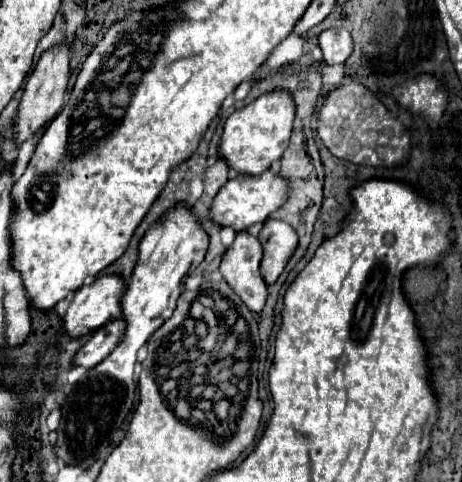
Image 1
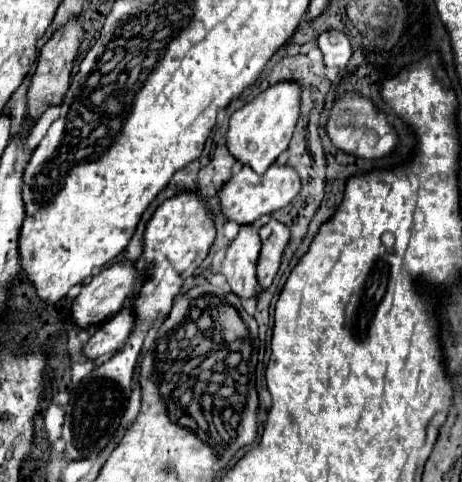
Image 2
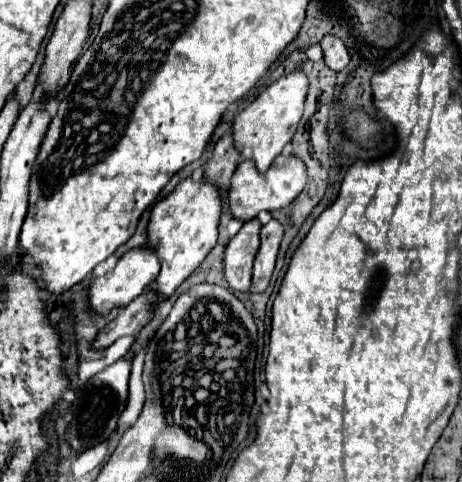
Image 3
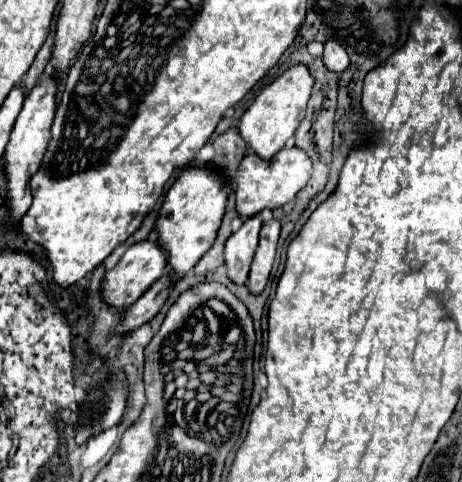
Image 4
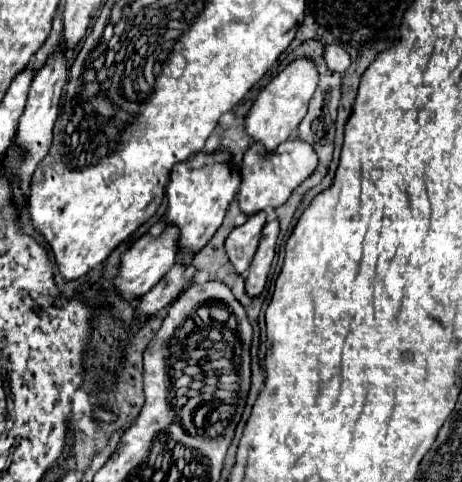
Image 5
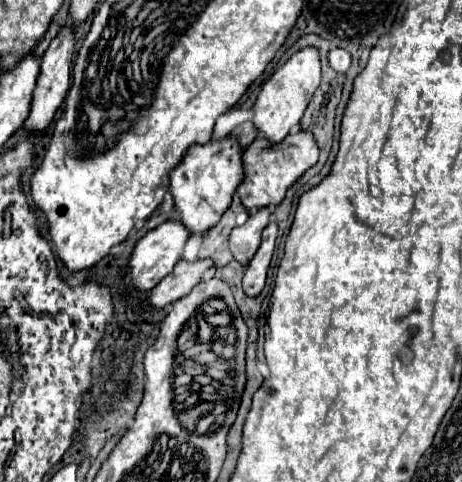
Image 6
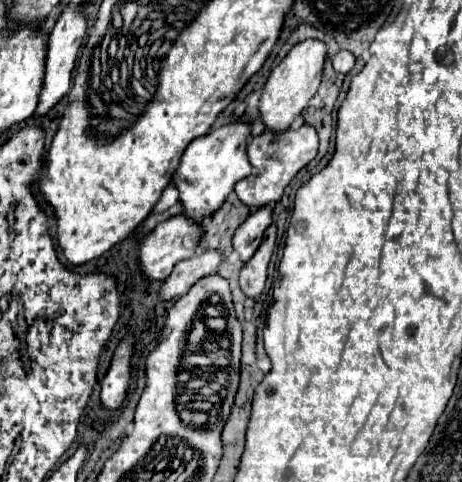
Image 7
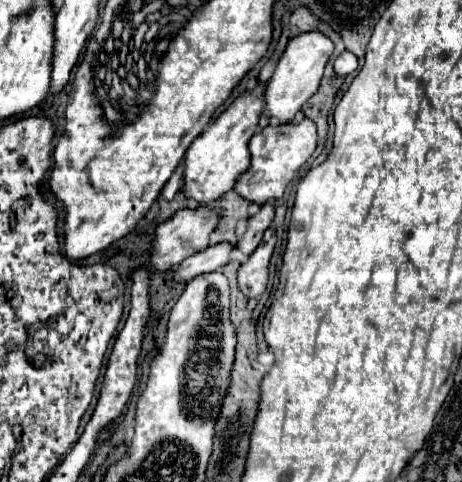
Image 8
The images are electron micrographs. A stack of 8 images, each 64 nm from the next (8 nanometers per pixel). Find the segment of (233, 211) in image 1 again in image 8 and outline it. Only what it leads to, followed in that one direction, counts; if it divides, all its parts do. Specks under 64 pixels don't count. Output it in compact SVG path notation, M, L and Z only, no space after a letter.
M306 116L302 118L302 122L288 122L280 126L268 124L262 132L252 136L250 140L252 164L248 172L238 176L234 190L248 202L258 204L264 204L270 198L282 198L286 186L292 182L300 166L304 166L304 162L312 156L314 150L316 150L316 124L312 124L312 120L308 120Z

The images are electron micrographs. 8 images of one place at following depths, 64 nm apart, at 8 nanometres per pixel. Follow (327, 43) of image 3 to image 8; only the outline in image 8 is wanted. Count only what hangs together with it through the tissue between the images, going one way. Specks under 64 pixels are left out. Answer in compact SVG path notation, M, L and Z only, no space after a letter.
M342 52L342 54L334 60L334 70L336 70L336 74L340 74L340 76L348 76L348 74L352 74L356 68L358 68L358 60L356 60L356 56L354 56L352 52Z

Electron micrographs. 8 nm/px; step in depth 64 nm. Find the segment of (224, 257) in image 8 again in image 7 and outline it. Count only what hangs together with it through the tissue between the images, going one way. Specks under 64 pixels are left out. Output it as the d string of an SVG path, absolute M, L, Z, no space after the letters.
M204 250L198 256L192 256L184 262L178 262L172 274L166 278L166 282L160 288L160 298L162 300L176 300L182 294L190 290L190 286L218 270L222 264L222 252L220 250Z

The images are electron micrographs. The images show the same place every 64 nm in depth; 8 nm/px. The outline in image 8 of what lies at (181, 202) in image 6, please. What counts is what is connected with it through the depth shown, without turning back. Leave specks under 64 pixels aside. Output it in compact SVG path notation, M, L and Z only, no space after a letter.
M258 82L252 90L246 90L242 96L238 96L226 112L222 112L206 130L202 136L198 136L190 148L186 150L186 182L184 182L184 192L188 198L194 198L196 202L210 204L228 190L232 190L236 178L248 170L250 164L250 152L248 152L248 142L256 134L260 114L264 112L264 92L266 84Z

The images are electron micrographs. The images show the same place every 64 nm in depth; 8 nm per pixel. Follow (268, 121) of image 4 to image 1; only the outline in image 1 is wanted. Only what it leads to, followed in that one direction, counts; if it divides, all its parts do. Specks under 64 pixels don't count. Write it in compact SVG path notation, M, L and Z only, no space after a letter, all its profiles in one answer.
M286 88L266 92L258 96L252 104L230 114L224 124L224 134L220 138L218 152L226 158L228 166L238 170L240 174L262 174L288 148L294 116L296 108L292 104L292 94Z

